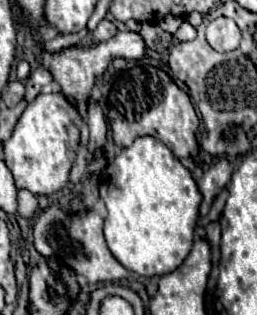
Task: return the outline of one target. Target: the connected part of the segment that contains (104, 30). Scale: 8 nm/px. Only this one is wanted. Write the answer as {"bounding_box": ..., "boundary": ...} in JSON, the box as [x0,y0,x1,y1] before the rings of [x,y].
{"bounding_box":[94,19,118,43],"boundary":[[[102,19],[102,21],[100,21],[100,25],[94,29],[94,41],[96,41],[96,43],[106,41],[106,39],[114,37],[116,33],[118,33],[116,25],[114,25],[112,21],[108,21],[108,19]]]}

